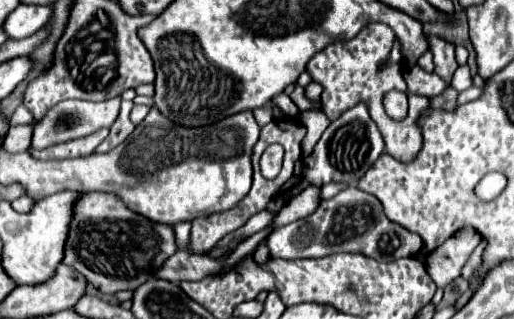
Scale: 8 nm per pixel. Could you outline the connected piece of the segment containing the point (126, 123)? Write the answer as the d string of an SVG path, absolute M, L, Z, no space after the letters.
M122 101L122 109L120 109L120 115L116 119L116 123L110 127L110 135L96 147L96 153L106 153L110 149L114 149L116 145L120 145L132 131L134 131L134 125L130 123L128 115L132 111L134 103L132 101Z

